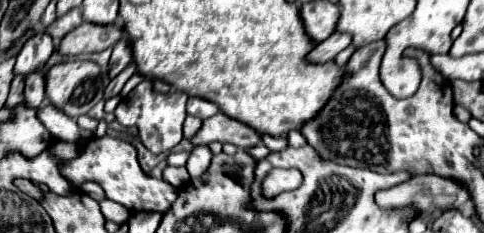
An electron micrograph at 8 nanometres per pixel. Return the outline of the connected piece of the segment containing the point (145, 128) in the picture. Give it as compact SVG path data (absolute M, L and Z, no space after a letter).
M143 80L133 90L133 106L115 108L115 120L125 128L137 126L145 148L155 154L161 154L161 152L171 150L173 146L177 146L183 140L183 120L187 116L187 112L185 112L187 98L189 96L185 92L175 92L175 90L167 92L167 94L159 94L153 90L151 80Z

